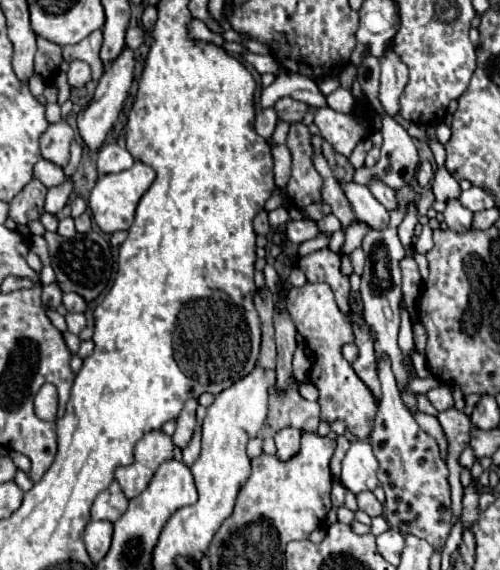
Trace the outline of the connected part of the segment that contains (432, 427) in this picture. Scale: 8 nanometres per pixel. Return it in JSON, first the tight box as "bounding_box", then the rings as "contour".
{"bounding_box":[415,413,449,459],"contour":[[[417,413],[417,415],[415,415],[415,421],[419,423],[419,427],[421,427],[425,433],[429,433],[429,437],[433,437],[433,439],[437,441],[437,445],[439,445],[439,449],[441,449],[441,457],[447,459],[447,447],[449,447],[449,443],[445,441],[445,433],[441,433],[439,421],[437,421],[435,417],[431,417],[431,415],[425,415],[425,413]]]}

